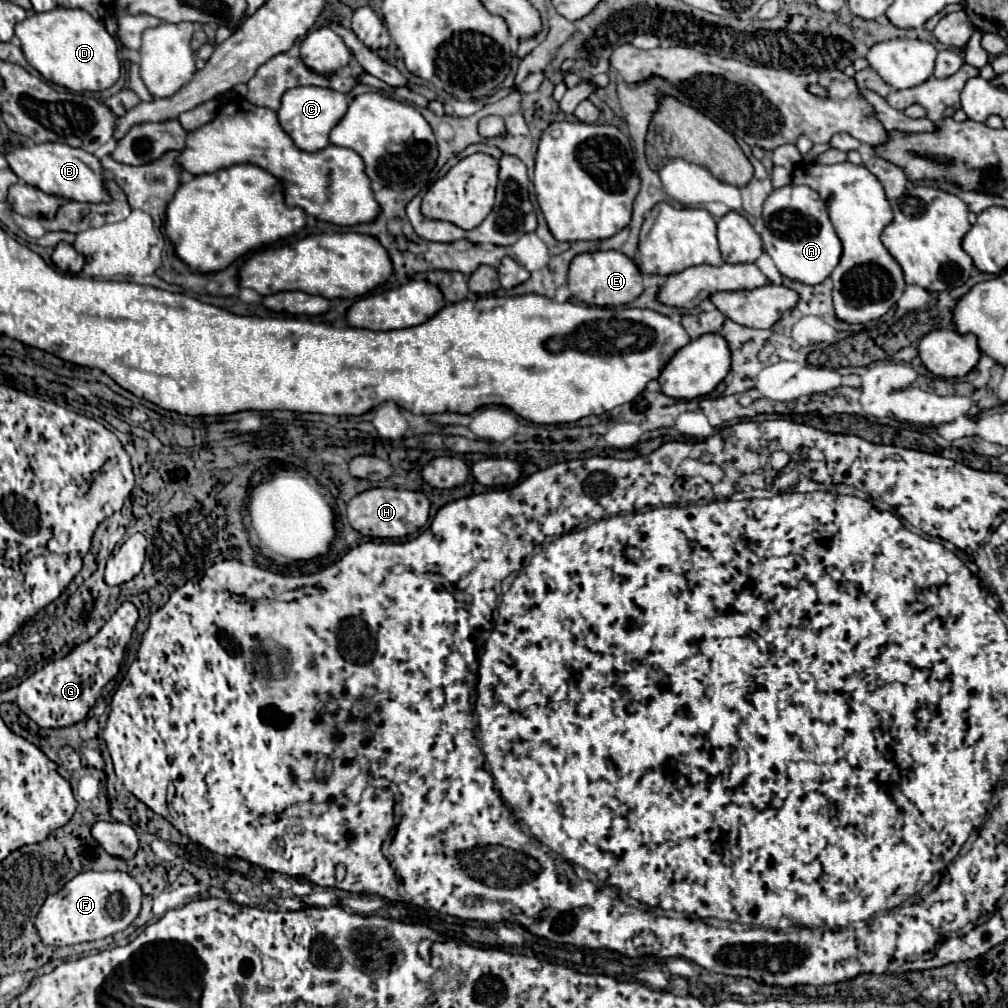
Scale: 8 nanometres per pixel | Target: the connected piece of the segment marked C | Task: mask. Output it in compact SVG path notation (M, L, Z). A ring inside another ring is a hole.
M295 87L289 89L281 99L281 109L277 111L281 127L289 133L295 145L303 151L319 151L329 145L331 129L343 119L349 109L349 99L343 93L323 87Z

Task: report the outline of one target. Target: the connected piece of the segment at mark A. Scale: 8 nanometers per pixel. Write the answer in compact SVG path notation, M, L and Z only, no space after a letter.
M787 185L775 189L763 205L763 223L765 229L761 239L765 253L769 253L775 261L781 275L807 285L817 285L823 283L837 267L841 257L841 241L831 225L825 201L811 187Z

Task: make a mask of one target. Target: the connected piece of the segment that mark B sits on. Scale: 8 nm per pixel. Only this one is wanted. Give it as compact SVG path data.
M41 143L33 147L11 147L7 153L9 167L13 173L23 179L25 183L41 189L43 193L65 197L71 201L81 203L107 203L111 201L111 195L105 187L103 167L101 161L87 151L81 151L77 147L69 147L65 143Z

